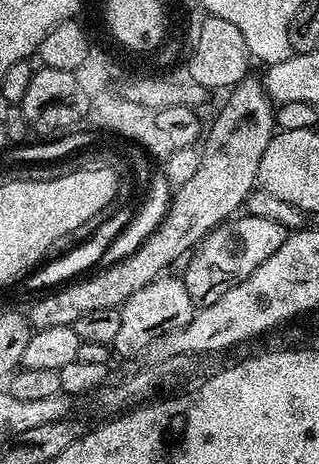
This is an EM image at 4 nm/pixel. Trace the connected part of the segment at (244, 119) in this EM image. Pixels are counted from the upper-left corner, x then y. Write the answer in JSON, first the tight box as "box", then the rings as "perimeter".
{"box":[27,76,275,329],"perimeter":[[[246,76],[226,95],[229,97],[225,105],[218,110],[213,125],[210,128],[208,125],[204,133],[205,148],[200,149],[199,170],[195,170],[191,179],[172,193],[169,209],[158,228],[134,253],[109,268],[101,268],[42,295],[42,300],[35,301],[27,309],[30,325],[34,329],[73,325],[75,318],[83,318],[83,314],[91,314],[91,310],[120,308],[127,298],[131,298],[131,294],[135,294],[135,290],[143,290],[143,286],[164,275],[170,269],[167,267],[187,252],[192,253],[212,228],[225,223],[244,205],[246,197],[257,184],[263,150],[267,150],[267,142],[271,142],[275,134],[275,105],[266,94],[264,83],[259,82],[258,77],[256,80],[255,76]]]}

